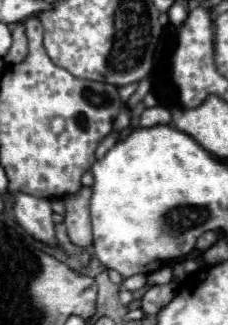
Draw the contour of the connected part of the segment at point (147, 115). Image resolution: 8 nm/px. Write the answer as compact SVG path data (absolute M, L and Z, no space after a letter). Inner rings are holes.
M151 107L151 109L145 109L141 115L141 127L167 125L167 123L171 123L171 113L165 107Z

